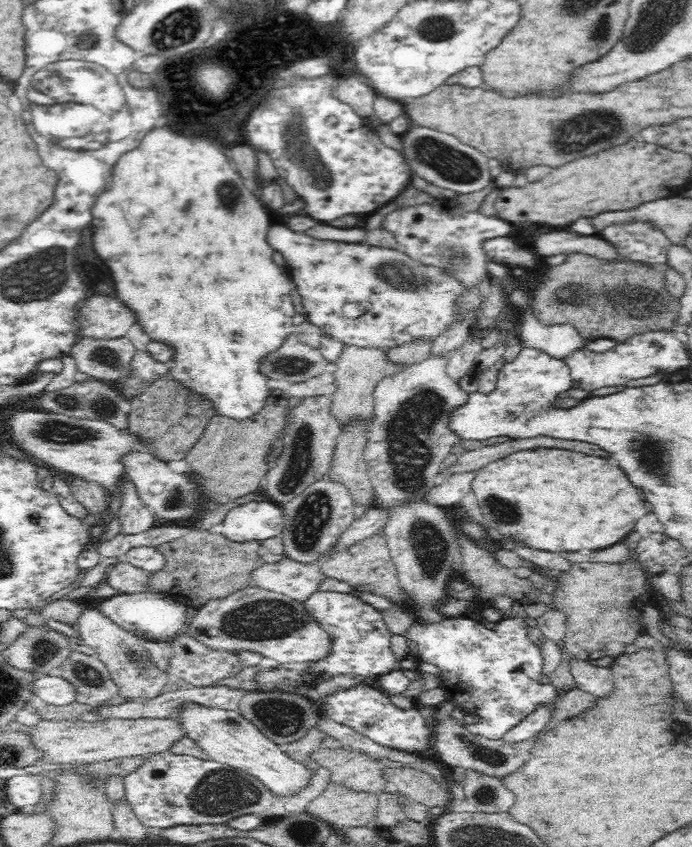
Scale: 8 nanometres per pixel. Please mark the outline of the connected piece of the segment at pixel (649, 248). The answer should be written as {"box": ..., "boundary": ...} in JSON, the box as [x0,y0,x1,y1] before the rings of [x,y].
{"box":[600,220,672,264],"boundary":[[[646,220],[610,224],[610,226],[604,226],[600,230],[600,234],[604,240],[612,242],[624,256],[629,256],[633,260],[646,260],[663,264],[666,262],[668,248],[672,246],[672,244],[668,244],[668,236],[664,236],[664,232],[660,232],[652,222],[646,222]]]}

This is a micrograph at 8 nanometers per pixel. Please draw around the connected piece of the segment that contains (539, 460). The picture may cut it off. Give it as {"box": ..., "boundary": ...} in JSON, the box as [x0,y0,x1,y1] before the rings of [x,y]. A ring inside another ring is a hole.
{"box":[471,448,646,552],"boundary":[[[532,448],[492,461],[476,471],[471,482],[486,520],[499,534],[524,540],[530,548],[548,552],[574,552],[580,548],[600,550],[622,540],[638,518],[646,514],[644,500],[630,484],[626,474],[604,458],[584,452],[568,452],[562,448]]]}

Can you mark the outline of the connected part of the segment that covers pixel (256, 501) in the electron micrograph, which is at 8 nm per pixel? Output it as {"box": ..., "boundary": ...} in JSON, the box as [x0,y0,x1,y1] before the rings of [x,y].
{"box":[215,497,283,542],"boundary":[[[255,497],[232,508],[215,528],[234,542],[265,541],[278,537],[282,524],[283,514],[278,505]]]}

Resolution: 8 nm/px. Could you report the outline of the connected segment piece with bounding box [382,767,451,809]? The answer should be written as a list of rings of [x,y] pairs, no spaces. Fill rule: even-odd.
[[[410,767],[386,768],[383,774],[387,782],[396,785],[397,791],[412,802],[432,807],[447,807],[451,799],[428,773]]]

